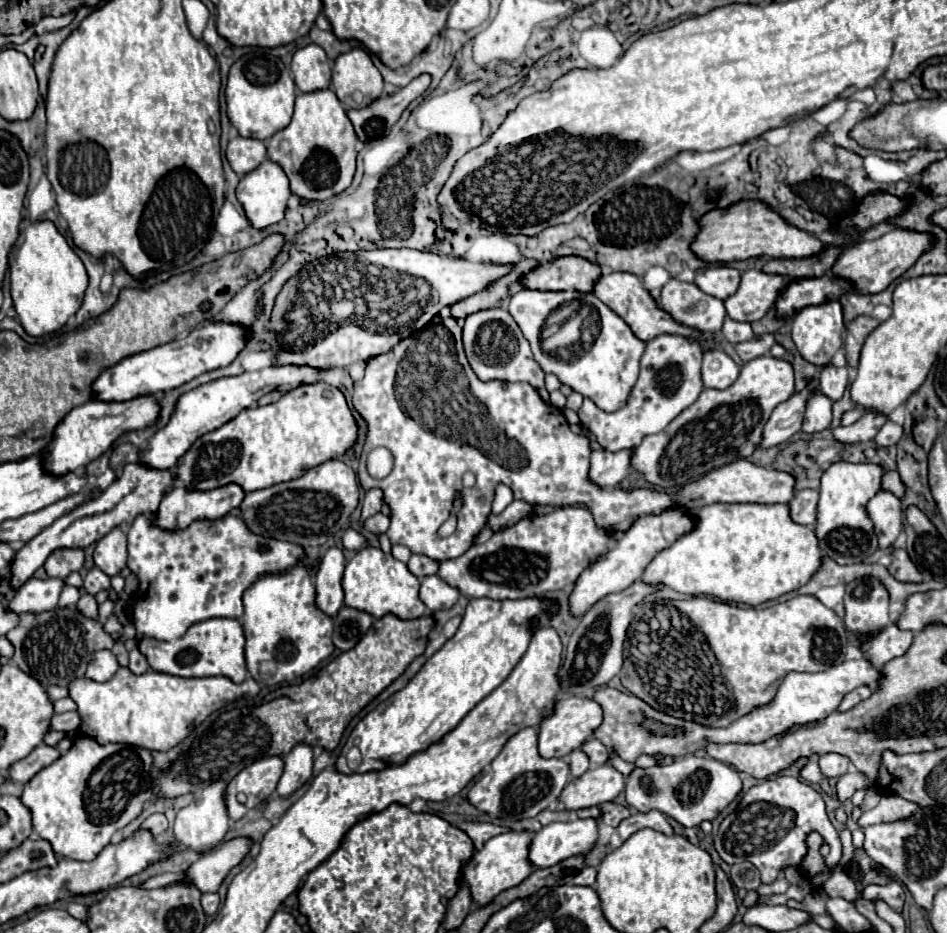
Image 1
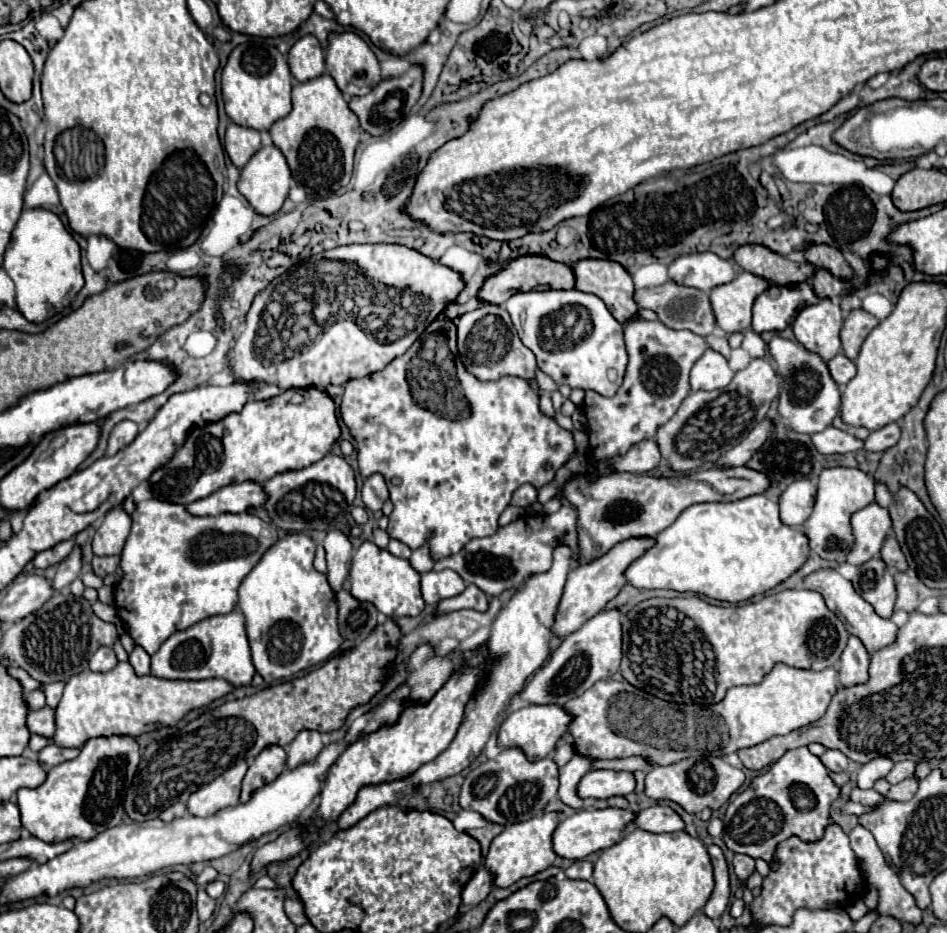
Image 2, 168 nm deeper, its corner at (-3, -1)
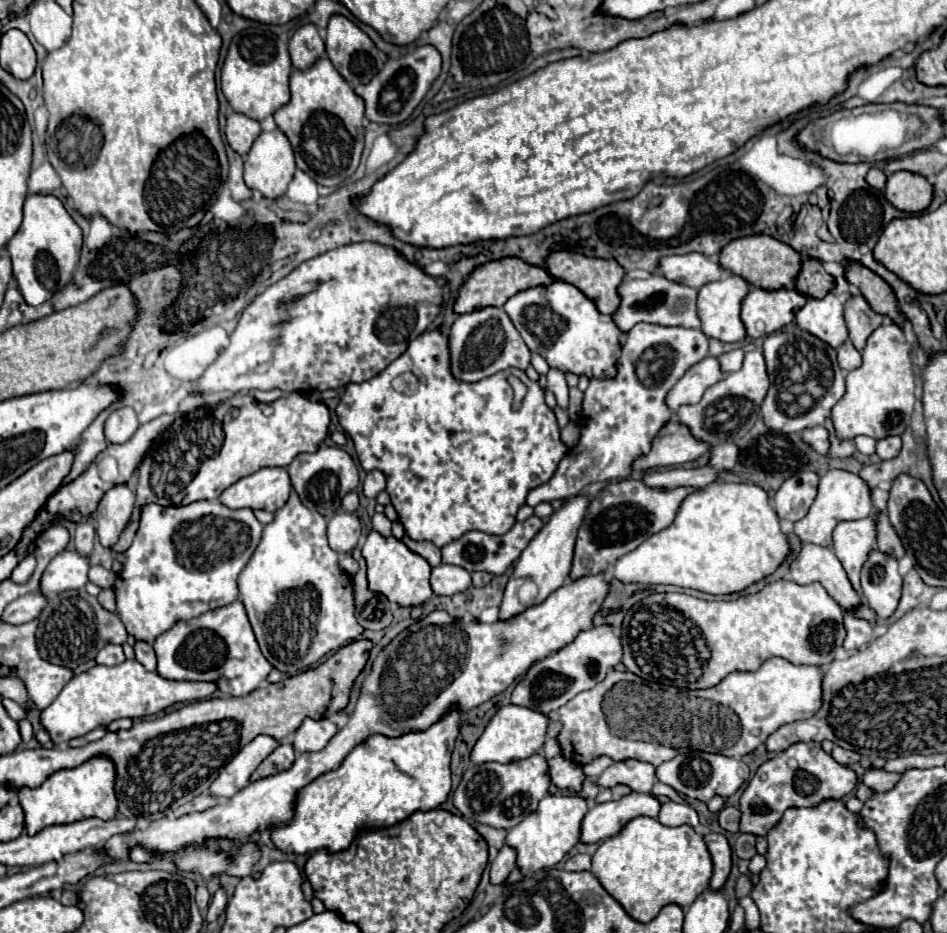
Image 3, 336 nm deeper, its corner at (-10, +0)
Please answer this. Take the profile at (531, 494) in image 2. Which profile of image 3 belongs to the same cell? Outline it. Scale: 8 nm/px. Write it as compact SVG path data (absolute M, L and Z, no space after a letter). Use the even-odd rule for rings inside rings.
M637 323L627 333L627 343L615 363L615 377L593 377L585 391L583 409L577 419L581 431L577 445L565 453L553 477L527 495L527 505L535 507L541 501L573 497L593 481L627 479L633 461L649 453L653 437L671 419L663 395L667 395L689 367L707 357L707 347L709 339L699 329Z

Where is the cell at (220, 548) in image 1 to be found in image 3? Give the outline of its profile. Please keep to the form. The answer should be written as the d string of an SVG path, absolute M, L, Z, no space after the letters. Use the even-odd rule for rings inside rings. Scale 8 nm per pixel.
M195 501L187 507L143 507L141 523L131 547L123 553L123 569L115 579L115 613L121 617L129 635L141 641L153 643L157 635L169 631L179 619L193 619L205 611L229 605L237 599L237 577L239 571L251 559L259 545L263 525L255 519L251 509L229 509L221 501Z

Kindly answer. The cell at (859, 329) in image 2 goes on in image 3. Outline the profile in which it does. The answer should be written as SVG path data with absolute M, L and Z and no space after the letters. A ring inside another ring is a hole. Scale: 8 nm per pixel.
M851 295L845 303L845 323L849 329L849 339L861 351L869 335L883 323L883 317L869 307L863 295Z

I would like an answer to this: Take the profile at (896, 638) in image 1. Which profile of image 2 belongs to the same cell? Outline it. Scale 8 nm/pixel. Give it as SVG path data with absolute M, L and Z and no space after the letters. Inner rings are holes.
M820 570L810 574L804 580L804 586L810 590L816 590L824 596L828 608L844 622L844 626L848 628L848 632L856 638L860 638L860 642L866 646L868 654L874 654L886 646L892 646L896 642L896 634L898 634L898 626L892 620L884 620L880 616L876 616L876 612L872 612L872 606L868 602L864 602L860 596L856 596L852 584L848 580L844 580L836 570Z

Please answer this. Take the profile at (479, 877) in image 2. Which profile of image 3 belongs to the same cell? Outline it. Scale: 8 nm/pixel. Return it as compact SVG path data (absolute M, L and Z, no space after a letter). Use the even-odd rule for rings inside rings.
M503 845L503 849L499 851L497 859L491 865L491 873L489 873L491 883L503 883L509 877L511 869L517 865L515 861L517 861L517 851L511 845Z

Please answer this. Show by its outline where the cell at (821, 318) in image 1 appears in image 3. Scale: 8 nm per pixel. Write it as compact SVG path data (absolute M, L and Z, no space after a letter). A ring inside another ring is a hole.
M827 293L823 299L807 297L807 303L795 313L795 323L835 349L847 339L843 303L833 293Z

